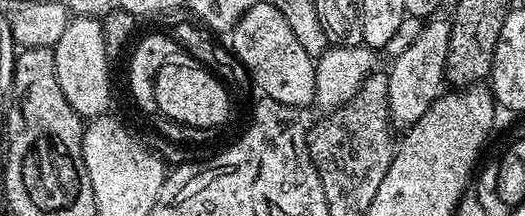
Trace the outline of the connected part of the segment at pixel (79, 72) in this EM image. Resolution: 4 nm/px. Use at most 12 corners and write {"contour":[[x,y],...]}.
{"contour":[[74,17],[52,47],[59,88],[82,119],[109,106],[101,23]]}

